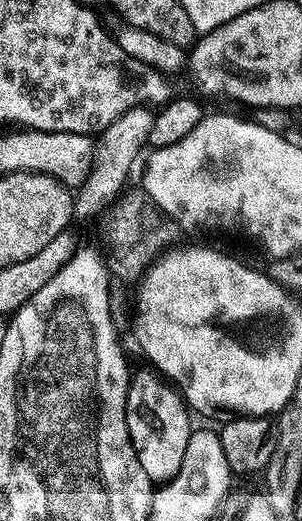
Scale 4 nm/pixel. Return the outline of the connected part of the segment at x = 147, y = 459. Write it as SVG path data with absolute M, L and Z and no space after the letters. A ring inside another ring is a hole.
M144 367L129 378L125 419L135 455L147 471L150 481L164 483L171 480L183 463L183 454L187 451L187 439L191 432L189 425L190 410L180 392L160 373Z

